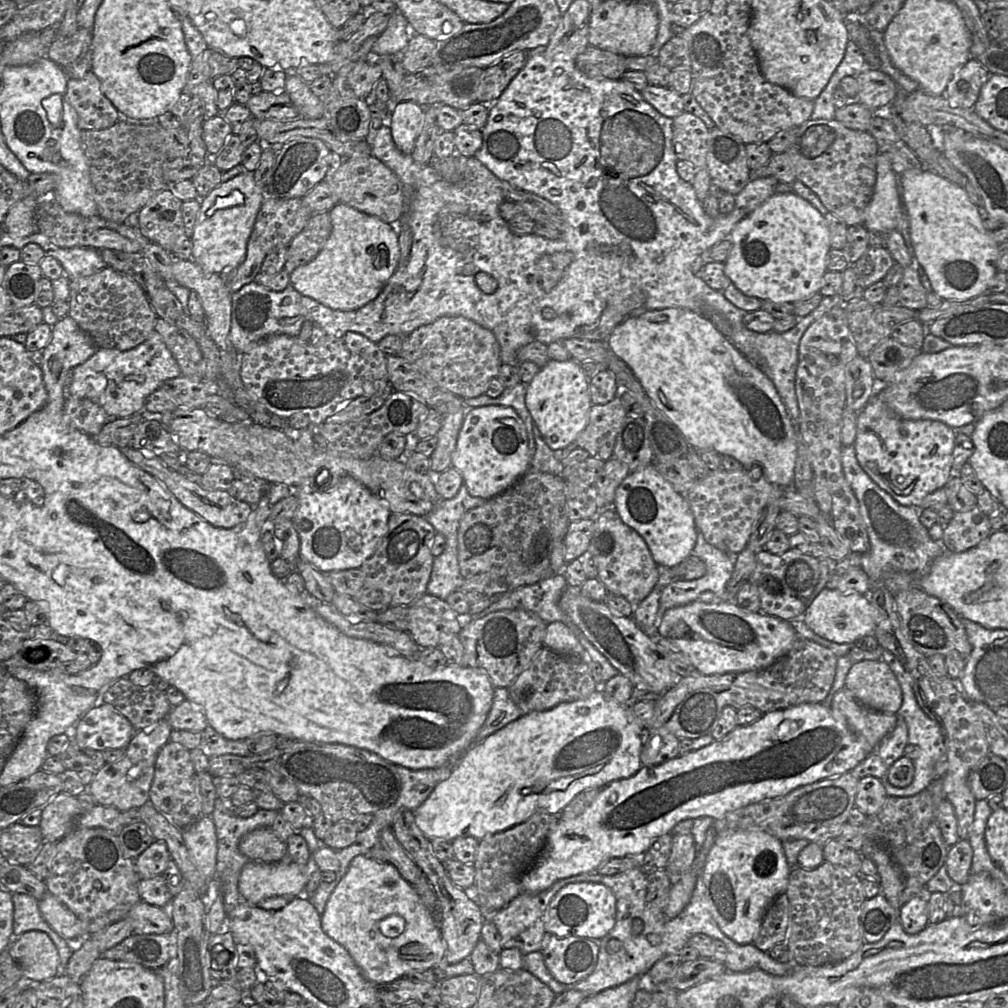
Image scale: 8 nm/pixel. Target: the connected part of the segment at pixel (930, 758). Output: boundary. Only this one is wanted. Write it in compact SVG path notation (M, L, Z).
M889 651L883 652L882 659L890 666L901 687L902 704L897 715L904 718L908 728L908 742L916 747L916 751L914 752L913 760L915 773L910 785L904 788L898 788L890 784L886 776L880 780L882 781L888 796L910 797L924 790L936 778L935 764L941 758L945 757L946 753L944 737L938 723L929 718L919 706L913 690L913 680L902 663Z

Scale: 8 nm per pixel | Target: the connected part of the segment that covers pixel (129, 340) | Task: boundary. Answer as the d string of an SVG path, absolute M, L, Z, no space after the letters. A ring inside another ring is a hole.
M106 266L100 271L69 281L68 315L86 332L99 349L130 350L143 343L154 330L157 316L143 289L131 278Z

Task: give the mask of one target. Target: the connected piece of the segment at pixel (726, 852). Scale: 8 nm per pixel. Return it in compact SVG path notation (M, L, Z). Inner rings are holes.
M725 830L717 834L706 856L702 877L709 898L709 911L723 933L736 943L753 943L768 907L778 895L786 892L790 872L782 841L775 836L762 830Z

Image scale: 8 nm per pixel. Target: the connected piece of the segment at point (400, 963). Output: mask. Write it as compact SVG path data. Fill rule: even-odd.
M359 855L351 860L346 874L338 883L326 903L325 910L321 915L321 926L326 935L348 951L366 979L377 985L393 982L409 972L420 972L428 969L440 968L445 963L445 945L441 933L436 925L434 917L423 904L416 890L403 879L394 865L391 863L379 862L366 855Z

